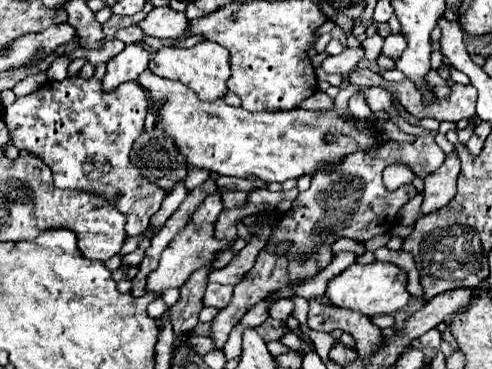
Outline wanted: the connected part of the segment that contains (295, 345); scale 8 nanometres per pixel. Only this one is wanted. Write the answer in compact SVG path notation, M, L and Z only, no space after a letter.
M288 332L286 333L280 341L289 347L292 350L300 350L303 353L308 353L308 351L311 351L314 349L313 345L308 345L299 335L297 335L294 332Z

